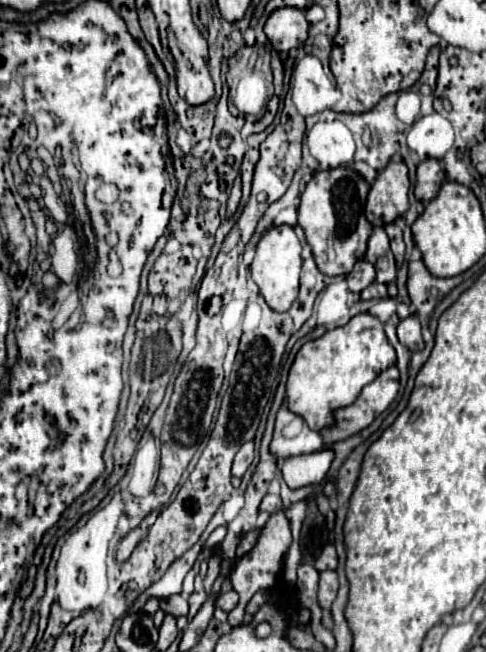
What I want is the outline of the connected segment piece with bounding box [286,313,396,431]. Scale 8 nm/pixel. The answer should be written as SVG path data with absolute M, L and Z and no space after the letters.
M360 313L346 325L300 347L286 381L286 407L304 417L314 431L332 427L336 409L352 405L360 391L394 363L396 351L384 335L384 325L374 315Z

